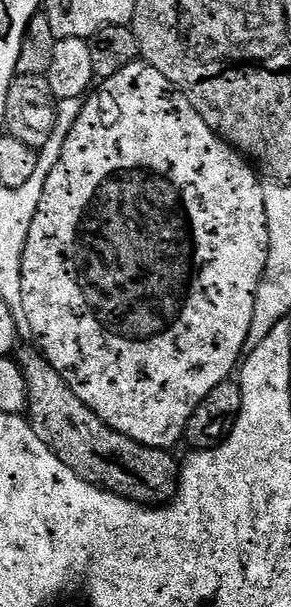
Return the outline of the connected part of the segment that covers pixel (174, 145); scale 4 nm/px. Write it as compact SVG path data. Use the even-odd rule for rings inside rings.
M136 62L125 66L125 70L121 70L121 74L113 74L113 78L102 81L83 100L81 114L77 118L77 122L73 122L73 130L69 130L69 138L65 138L65 147L61 150L61 158L57 158L57 166L53 166L53 174L49 174L49 180L44 186L40 205L37 206L36 216L33 218L33 224L29 228L28 238L24 244L23 261L21 262L22 301L25 304L25 313L29 316L34 343L39 351L59 371L61 378L65 378L65 382L69 382L73 394L77 394L77 398L81 398L81 402L85 402L85 406L89 406L95 411L97 418L104 420L113 430L133 438L133 442L141 442L145 446L153 446L154 448L174 449L174 444L178 440L182 441L184 439L189 418L193 414L193 410L205 398L205 394L209 394L209 390L213 390L213 386L232 379L233 373L240 367L245 356L243 347L245 346L245 340L249 337L253 319L254 298L269 254L269 226L266 222L263 187L264 185L261 183L256 169L244 157L240 156L226 140L220 138L201 118L201 114L197 110L193 110L193 106L185 99L183 93L178 92L165 78L165 74L161 74L161 70L157 70L151 64Z

